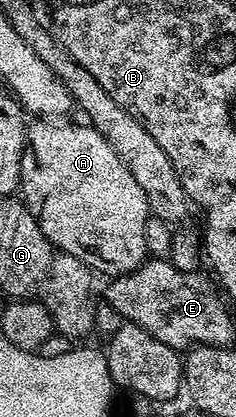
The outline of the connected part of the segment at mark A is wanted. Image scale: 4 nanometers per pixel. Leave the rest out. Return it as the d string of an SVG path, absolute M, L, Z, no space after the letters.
M38 118L33 121L26 129L26 150L22 153L22 178L20 181L20 196L24 201L27 208L29 208L30 213L34 215L35 222L40 226L40 230L44 230L44 234L50 239L51 245L57 246L61 251L72 254L76 258L80 258L80 262L84 262L91 270L95 273L107 272L107 277L113 278L115 276L123 276L124 273L128 271L128 266L137 266L147 259L148 253L146 251L146 243L144 242L144 226L146 225L146 220L150 215L150 207L148 202L144 198L144 190L140 190L140 186L136 183L136 178L132 178L132 174L128 170L128 166L124 166L124 162L120 162L120 158L116 154L116 150L112 150L112 146L108 146L108 142L101 136L96 129L87 126L85 123L82 124L62 124L66 122L59 122L54 118Z

